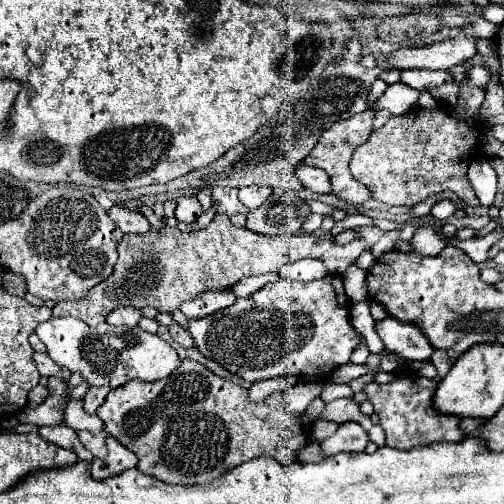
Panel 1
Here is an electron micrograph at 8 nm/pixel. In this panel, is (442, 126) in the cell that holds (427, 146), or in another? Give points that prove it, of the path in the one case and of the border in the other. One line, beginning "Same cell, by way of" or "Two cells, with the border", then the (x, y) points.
Same cell, by way of (440, 142)

